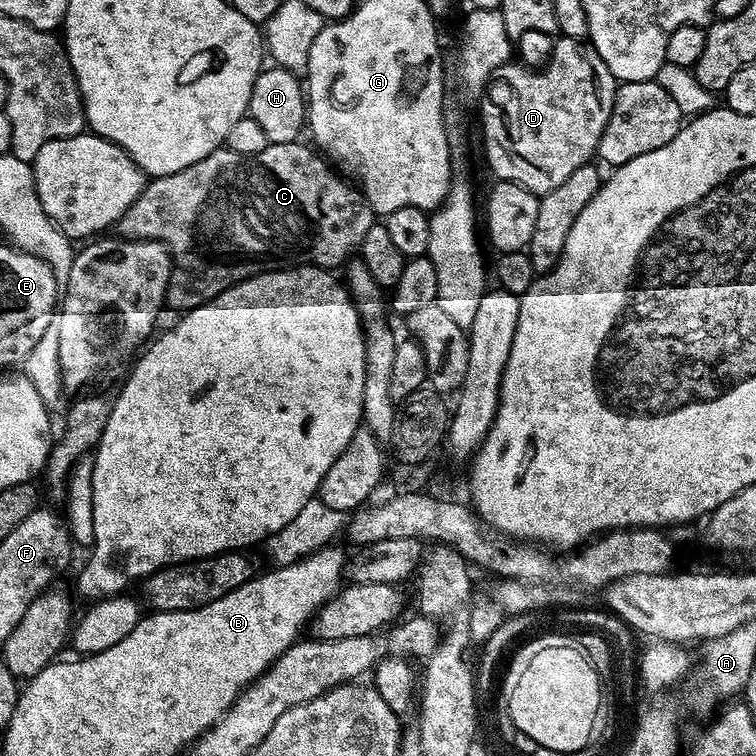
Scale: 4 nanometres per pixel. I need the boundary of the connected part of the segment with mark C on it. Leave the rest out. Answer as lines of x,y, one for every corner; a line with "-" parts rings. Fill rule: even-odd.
304,142
268,144
266,150
253,156
236,156
227,150
217,150
202,158
202,162
186,166
186,170
157,176
145,183
142,194
138,194
114,228
125,240
157,240
166,245
172,256
166,297
169,309
177,308
180,314
188,312
261,272
293,266
336,270
359,249
362,238
366,238
366,230
370,230
374,222
373,210
359,187
337,174
319,151
309,148

